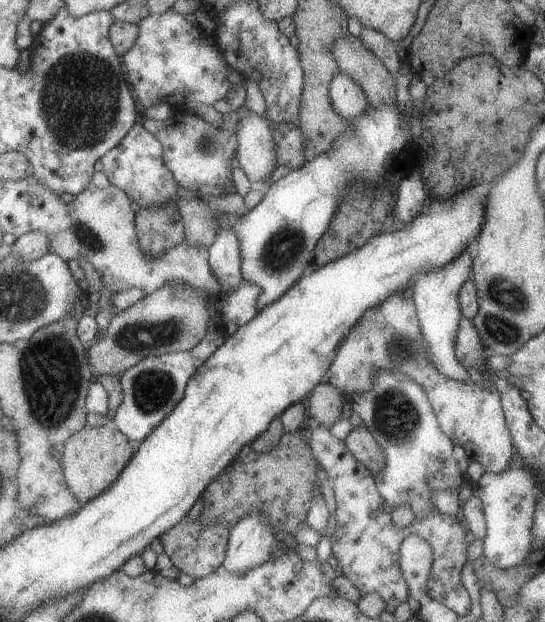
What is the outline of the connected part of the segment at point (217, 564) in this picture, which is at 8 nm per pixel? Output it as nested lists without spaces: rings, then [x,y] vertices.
[[[184,516],[178,524],[160,534],[158,539],[161,542],[164,554],[168,556],[170,562],[179,571],[193,576],[194,578],[204,578],[214,571],[219,571],[225,557],[226,546],[229,537],[229,528],[225,524],[202,524],[197,518],[188,520]]]

